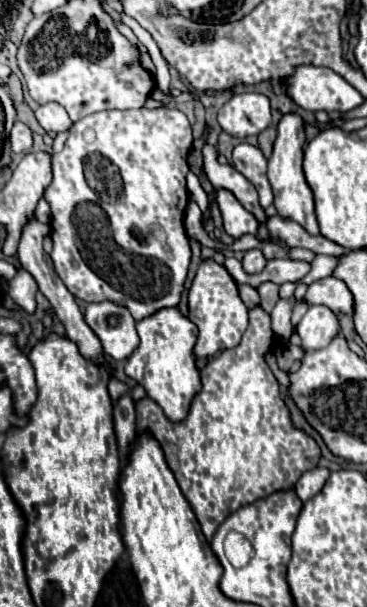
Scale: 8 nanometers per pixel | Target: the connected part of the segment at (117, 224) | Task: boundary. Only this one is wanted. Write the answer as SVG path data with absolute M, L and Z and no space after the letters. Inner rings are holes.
M162 107L162 109L126 109L126 111L98 111L94 115L88 115L80 121L76 121L72 127L70 127L70 133L68 133L68 139L66 139L66 145L60 153L52 155L52 183L50 187L46 187L46 195L44 199L50 203L50 209L52 209L52 223L50 223L50 237L54 241L54 249L50 253L52 261L54 261L54 267L56 267L56 273L58 277L64 281L66 289L82 299L82 301L112 301L116 305L124 305L132 317L138 321L138 319L146 319L150 315L154 315L154 311L160 311L162 307L176 307L180 303L180 295L184 291L184 281L186 281L186 275L188 275L188 265L190 265L190 241L188 241L188 235L186 235L186 229L184 229L184 207L188 205L188 189L186 189L186 173L188 173L188 155L190 155L190 147L192 147L192 127L186 119L186 115L178 109L170 109L170 107ZM92 155L100 155L104 159L108 159L120 173L122 177L122 189L118 189L118 185L114 185L114 195L110 201L104 201L100 197L100 193L96 189L90 187L90 181L86 179L86 167L88 167L88 159ZM154 227L160 227L160 231L164 233L164 239L158 239L154 235ZM130 229L140 229L142 235L144 235L144 241L132 237Z

